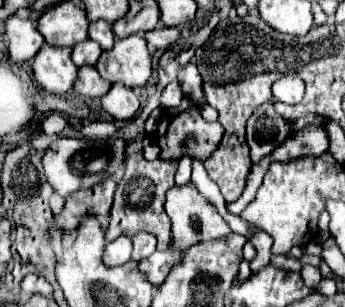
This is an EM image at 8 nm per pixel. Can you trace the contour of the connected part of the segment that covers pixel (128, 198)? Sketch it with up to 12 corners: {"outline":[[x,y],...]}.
{"outline":[[126,158],[106,240],[152,232],[170,248],[176,160]]}

